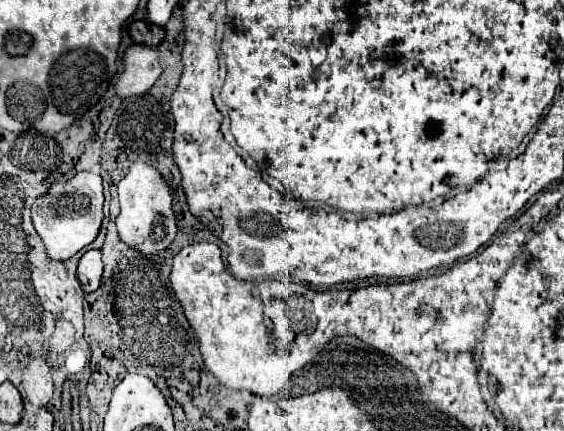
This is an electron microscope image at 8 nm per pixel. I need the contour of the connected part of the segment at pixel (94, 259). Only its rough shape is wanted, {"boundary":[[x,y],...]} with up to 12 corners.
{"boundary":[[101,251],[79,259],[77,279],[85,293],[99,289],[103,273]]}

